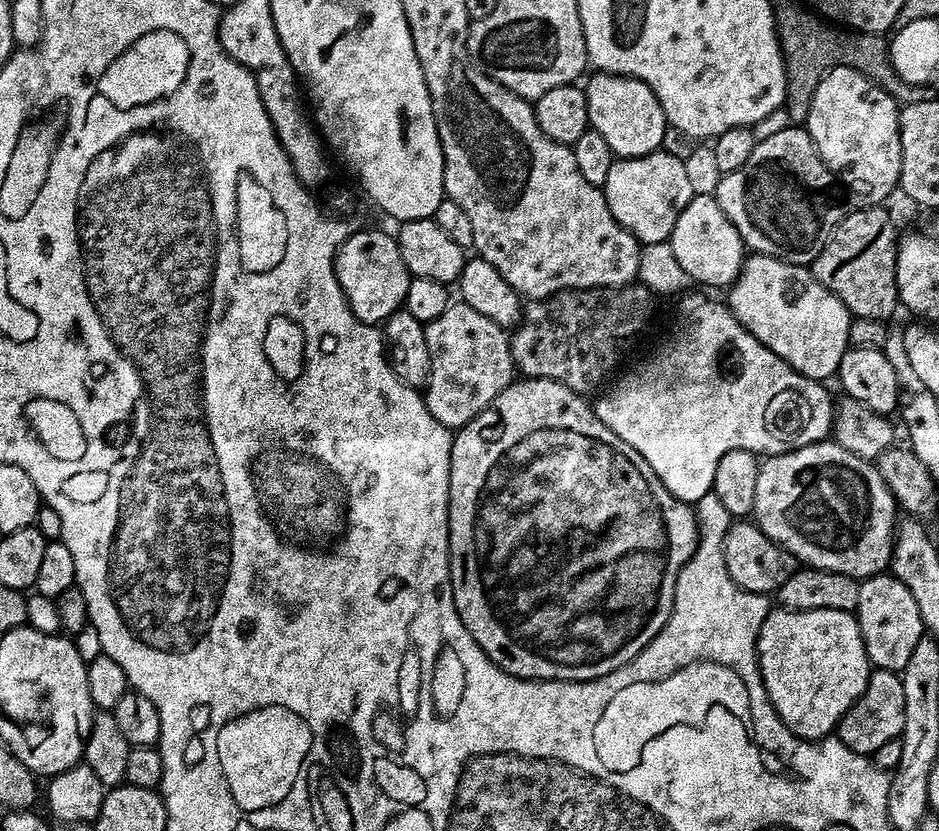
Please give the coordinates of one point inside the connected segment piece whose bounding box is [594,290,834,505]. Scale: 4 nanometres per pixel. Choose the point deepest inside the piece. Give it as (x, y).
(712, 387)

